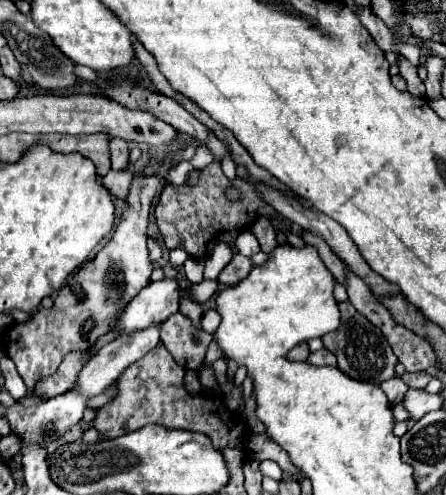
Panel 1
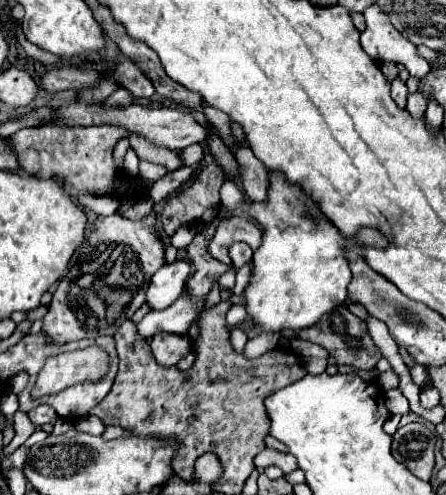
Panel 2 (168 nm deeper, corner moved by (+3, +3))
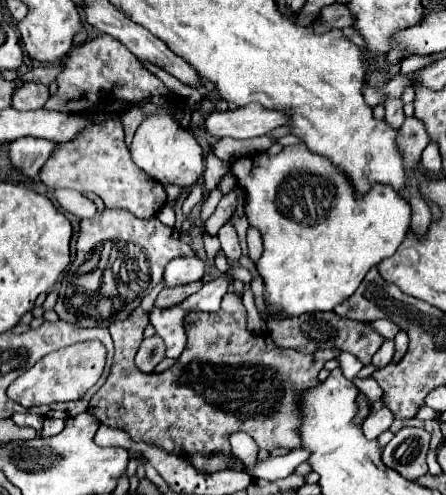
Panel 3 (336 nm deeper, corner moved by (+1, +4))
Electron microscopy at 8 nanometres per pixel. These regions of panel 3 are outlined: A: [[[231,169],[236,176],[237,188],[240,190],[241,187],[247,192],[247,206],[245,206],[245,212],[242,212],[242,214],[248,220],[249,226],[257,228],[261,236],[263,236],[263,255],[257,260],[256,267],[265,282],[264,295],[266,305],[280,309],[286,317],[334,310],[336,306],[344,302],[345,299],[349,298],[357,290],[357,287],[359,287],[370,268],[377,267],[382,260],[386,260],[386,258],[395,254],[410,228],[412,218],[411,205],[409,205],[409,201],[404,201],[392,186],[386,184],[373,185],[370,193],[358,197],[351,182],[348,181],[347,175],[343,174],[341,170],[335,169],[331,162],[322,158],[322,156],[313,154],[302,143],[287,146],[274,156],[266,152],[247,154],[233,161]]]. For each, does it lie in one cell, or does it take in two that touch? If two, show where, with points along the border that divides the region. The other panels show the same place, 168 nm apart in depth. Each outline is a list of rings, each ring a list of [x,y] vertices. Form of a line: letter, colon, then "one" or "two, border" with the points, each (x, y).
A: one

